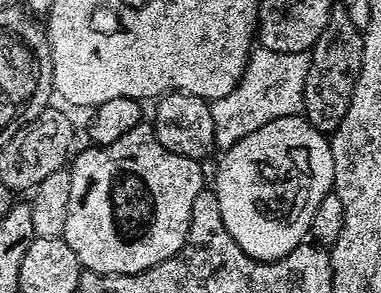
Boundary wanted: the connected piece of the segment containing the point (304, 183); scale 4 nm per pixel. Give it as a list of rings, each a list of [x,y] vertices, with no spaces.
[[[302,115],[281,117],[246,134],[220,156],[213,191],[221,206],[225,230],[233,234],[233,242],[237,242],[247,256],[252,256],[254,260],[279,260],[308,239],[313,214],[317,214],[321,198],[329,195],[335,183],[331,141],[324,133]]]

